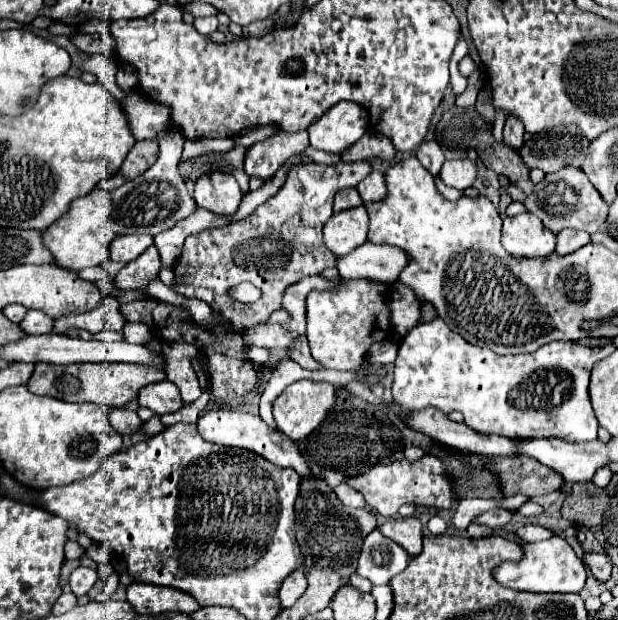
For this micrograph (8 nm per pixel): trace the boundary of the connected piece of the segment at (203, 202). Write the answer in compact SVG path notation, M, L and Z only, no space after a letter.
M208 173L196 181L194 201L198 207L212 211L214 215L234 215L242 201L242 191L232 175Z

